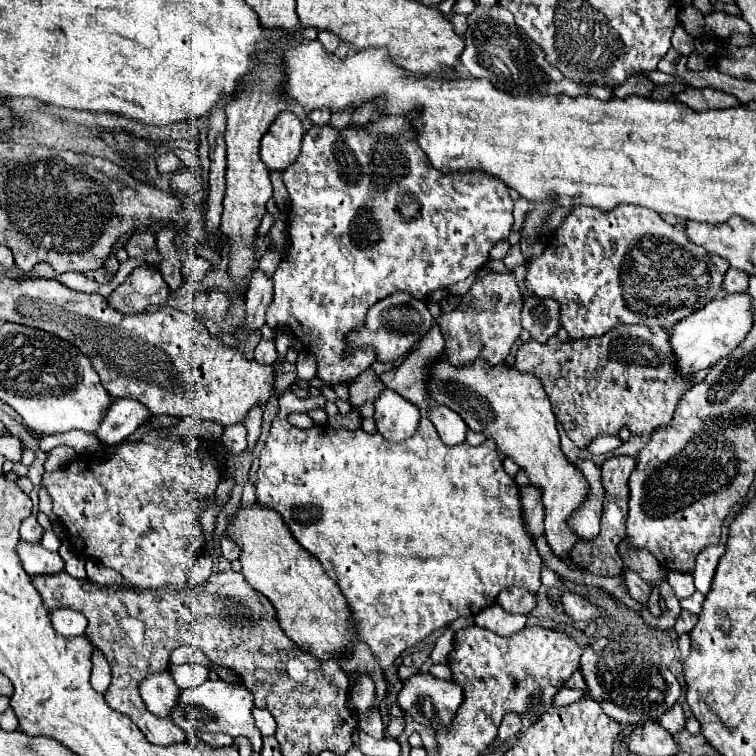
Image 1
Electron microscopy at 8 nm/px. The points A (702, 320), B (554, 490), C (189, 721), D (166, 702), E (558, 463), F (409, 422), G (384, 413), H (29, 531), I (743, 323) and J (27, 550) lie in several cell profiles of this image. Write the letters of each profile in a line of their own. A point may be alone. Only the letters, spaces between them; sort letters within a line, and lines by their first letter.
A I
B E
C
D
F G
H
J

